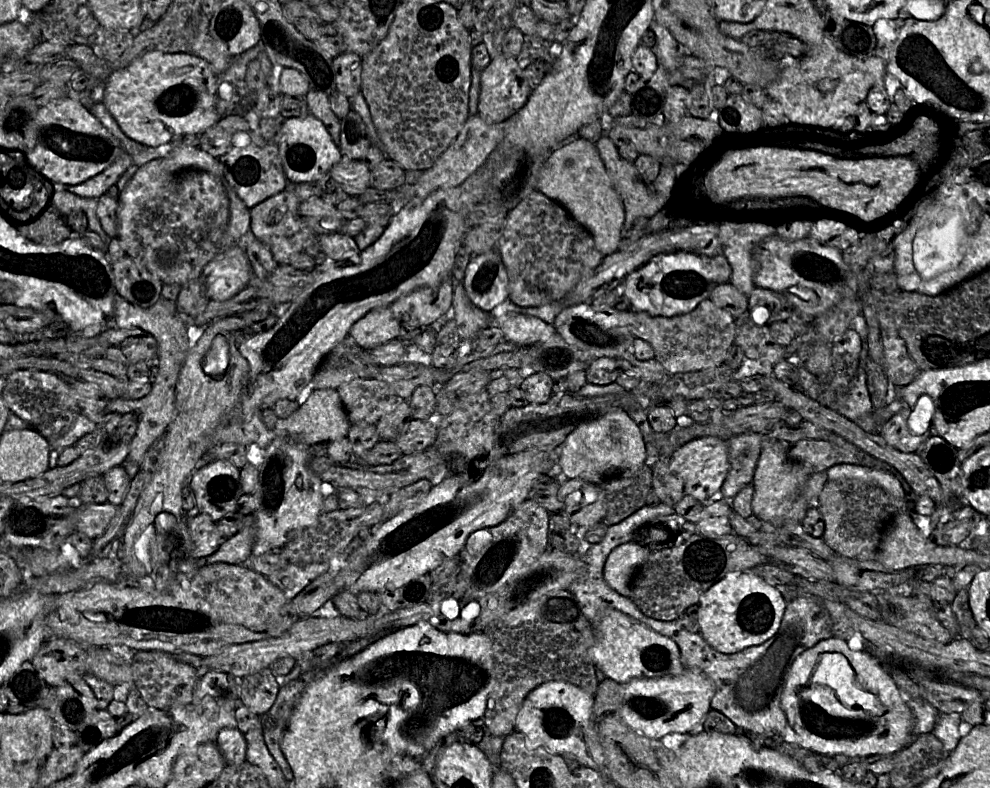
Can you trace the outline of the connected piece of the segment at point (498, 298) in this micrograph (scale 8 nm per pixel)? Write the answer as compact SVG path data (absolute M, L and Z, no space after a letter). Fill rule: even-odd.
M496 249L472 256L462 283L471 303L485 312L508 299L508 275Z

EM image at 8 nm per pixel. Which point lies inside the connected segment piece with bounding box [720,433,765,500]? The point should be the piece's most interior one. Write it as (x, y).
(744, 450)

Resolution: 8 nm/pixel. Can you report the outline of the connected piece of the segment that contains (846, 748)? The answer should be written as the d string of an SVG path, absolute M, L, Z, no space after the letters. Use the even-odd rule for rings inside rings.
M839 638L821 640L797 656L787 673L780 704L795 735L795 743L789 744L798 744L818 755L891 756L913 737L912 711L891 675L870 653L851 649L846 640Z

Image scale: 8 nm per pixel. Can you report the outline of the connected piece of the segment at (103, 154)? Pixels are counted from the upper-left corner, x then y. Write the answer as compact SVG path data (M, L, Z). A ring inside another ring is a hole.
M62 97L39 107L35 118L26 128L24 151L32 165L48 181L66 185L82 183L109 167L118 156L126 152L120 141L85 106L71 97Z

